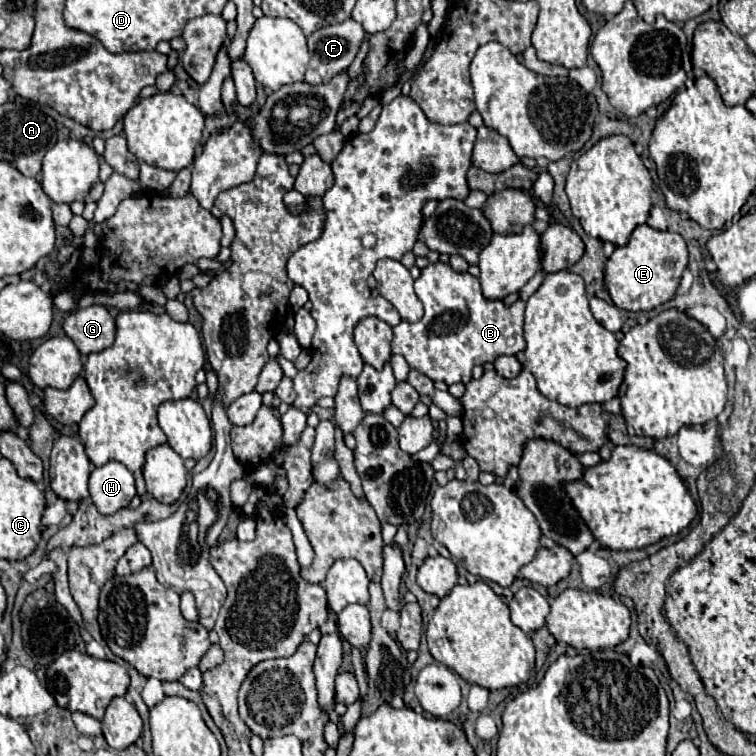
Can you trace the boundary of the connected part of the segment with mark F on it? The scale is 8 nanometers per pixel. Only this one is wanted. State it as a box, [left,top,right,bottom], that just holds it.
[305,20,365,86]

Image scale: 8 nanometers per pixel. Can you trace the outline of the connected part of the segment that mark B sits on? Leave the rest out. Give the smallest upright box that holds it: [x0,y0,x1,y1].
[391,262,525,386]

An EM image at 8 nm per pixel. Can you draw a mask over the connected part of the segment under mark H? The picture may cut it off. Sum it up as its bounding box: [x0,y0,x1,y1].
[89,460,135,514]

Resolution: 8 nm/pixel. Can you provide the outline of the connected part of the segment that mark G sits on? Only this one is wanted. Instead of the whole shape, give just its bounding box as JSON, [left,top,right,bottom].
[63,304,115,356]

